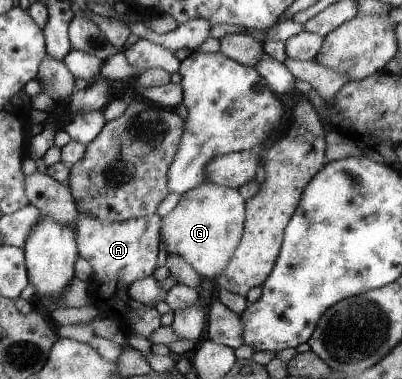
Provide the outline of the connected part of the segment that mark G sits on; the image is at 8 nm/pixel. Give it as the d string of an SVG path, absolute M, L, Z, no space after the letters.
M209 182L184 192L180 201L160 218L161 242L166 254L184 260L199 278L212 282L228 264L243 235L244 201L237 189Z

